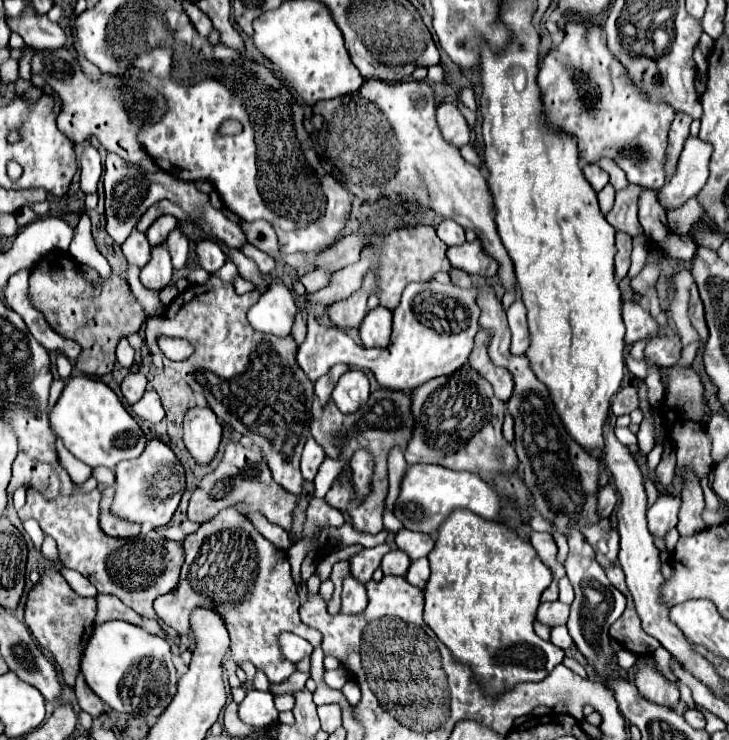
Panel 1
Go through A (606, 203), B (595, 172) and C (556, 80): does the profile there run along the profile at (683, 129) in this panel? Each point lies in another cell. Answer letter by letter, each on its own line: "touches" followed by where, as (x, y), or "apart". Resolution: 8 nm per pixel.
A: apart
B: apart
C: touches (667, 146)

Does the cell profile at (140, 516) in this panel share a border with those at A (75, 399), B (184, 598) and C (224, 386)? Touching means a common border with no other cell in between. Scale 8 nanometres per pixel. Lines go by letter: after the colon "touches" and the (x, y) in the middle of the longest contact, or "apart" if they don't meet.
A: touches (132, 458)
B: apart
C: apart

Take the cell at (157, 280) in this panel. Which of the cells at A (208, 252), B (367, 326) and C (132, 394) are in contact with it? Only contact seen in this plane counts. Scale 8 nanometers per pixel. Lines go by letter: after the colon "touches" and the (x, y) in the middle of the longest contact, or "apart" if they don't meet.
A: apart
B: apart
C: apart

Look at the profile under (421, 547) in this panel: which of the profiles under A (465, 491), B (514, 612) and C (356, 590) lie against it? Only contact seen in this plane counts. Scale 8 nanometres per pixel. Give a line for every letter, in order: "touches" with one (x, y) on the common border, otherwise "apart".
A: touches (417, 531)
B: touches (433, 546)
C: apart

